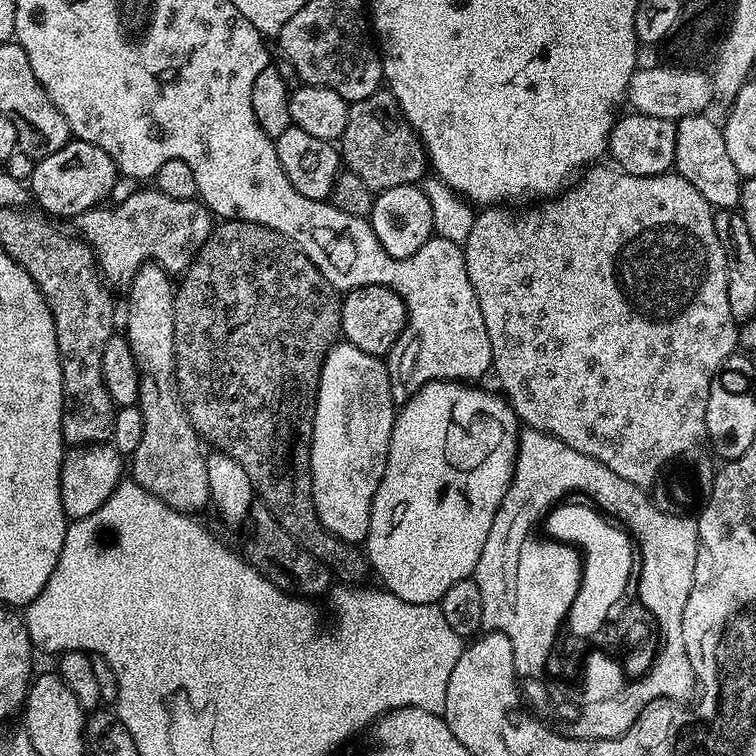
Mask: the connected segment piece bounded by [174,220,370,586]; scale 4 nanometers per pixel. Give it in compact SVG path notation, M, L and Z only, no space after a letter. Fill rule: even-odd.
M226 220L217 223L206 242L196 253L187 272L179 277L175 285L176 301L174 302L174 354L176 355L176 379L174 387L176 395L180 397L180 403L188 414L188 421L192 424L193 431L200 437L201 441L208 440L215 451L225 452L232 458L248 476L250 486L255 499L272 515L278 526L294 538L294 542L300 545L305 552L315 556L321 565L330 567L336 571L336 576L348 586L360 586L370 576L370 565L365 553L360 552L359 547L347 546L345 543L331 537L320 527L316 518L316 503L312 497L312 427L316 417L316 395L320 385L320 371L324 365L326 354L332 345L341 339L340 331L340 302L341 293L333 288L327 278L306 258L297 248L276 233L272 228L267 228L254 222L245 220Z

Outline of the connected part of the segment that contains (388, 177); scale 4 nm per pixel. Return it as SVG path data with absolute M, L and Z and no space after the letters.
M387 90L349 103L346 130L340 135L338 151L343 167L366 182L366 186L374 194L385 192L394 186L423 181L430 168L428 154L424 151L419 136L409 126L398 102Z

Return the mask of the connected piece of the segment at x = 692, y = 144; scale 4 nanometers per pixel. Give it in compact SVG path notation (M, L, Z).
M697 114L694 116L684 116L675 121L676 126L676 154L674 159L675 175L681 176L706 198L706 202L716 210L732 210L740 202L740 185L742 178L736 170L734 164L730 162L730 156L726 154L726 142L724 141L724 130L719 123L716 124L708 117L708 114Z

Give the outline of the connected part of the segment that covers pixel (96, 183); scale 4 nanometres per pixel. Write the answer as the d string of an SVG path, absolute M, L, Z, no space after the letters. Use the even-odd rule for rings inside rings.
M72 138L66 146L62 146L62 150L35 161L30 177L30 196L45 208L43 211L49 217L75 218L107 201L104 199L111 194L116 180L118 181L116 163L112 161L110 154L106 154L106 150L85 140Z

